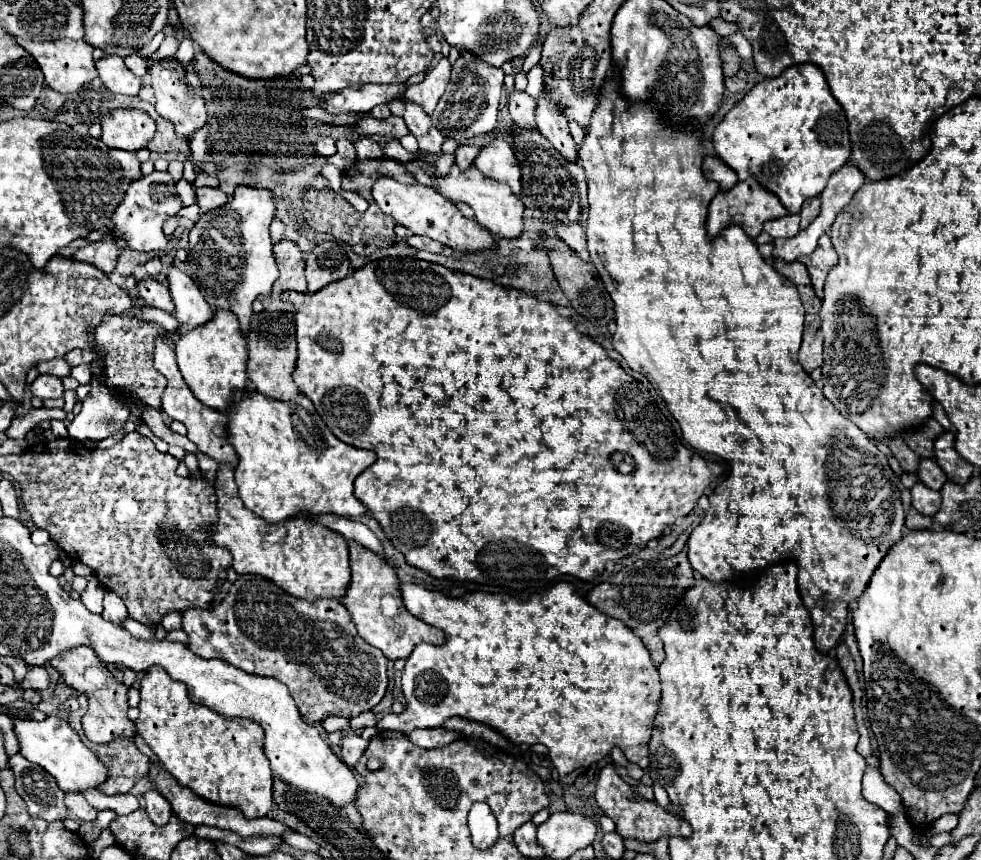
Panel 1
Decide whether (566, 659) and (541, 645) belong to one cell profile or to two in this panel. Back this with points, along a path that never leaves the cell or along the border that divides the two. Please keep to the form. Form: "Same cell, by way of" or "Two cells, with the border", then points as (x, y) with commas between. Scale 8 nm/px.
Same cell, by way of (561, 666), (541, 647)

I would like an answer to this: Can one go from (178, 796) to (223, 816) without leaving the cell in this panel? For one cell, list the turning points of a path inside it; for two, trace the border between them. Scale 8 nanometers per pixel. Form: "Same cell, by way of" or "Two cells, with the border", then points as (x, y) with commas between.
Same cell, by way of (201, 806)

